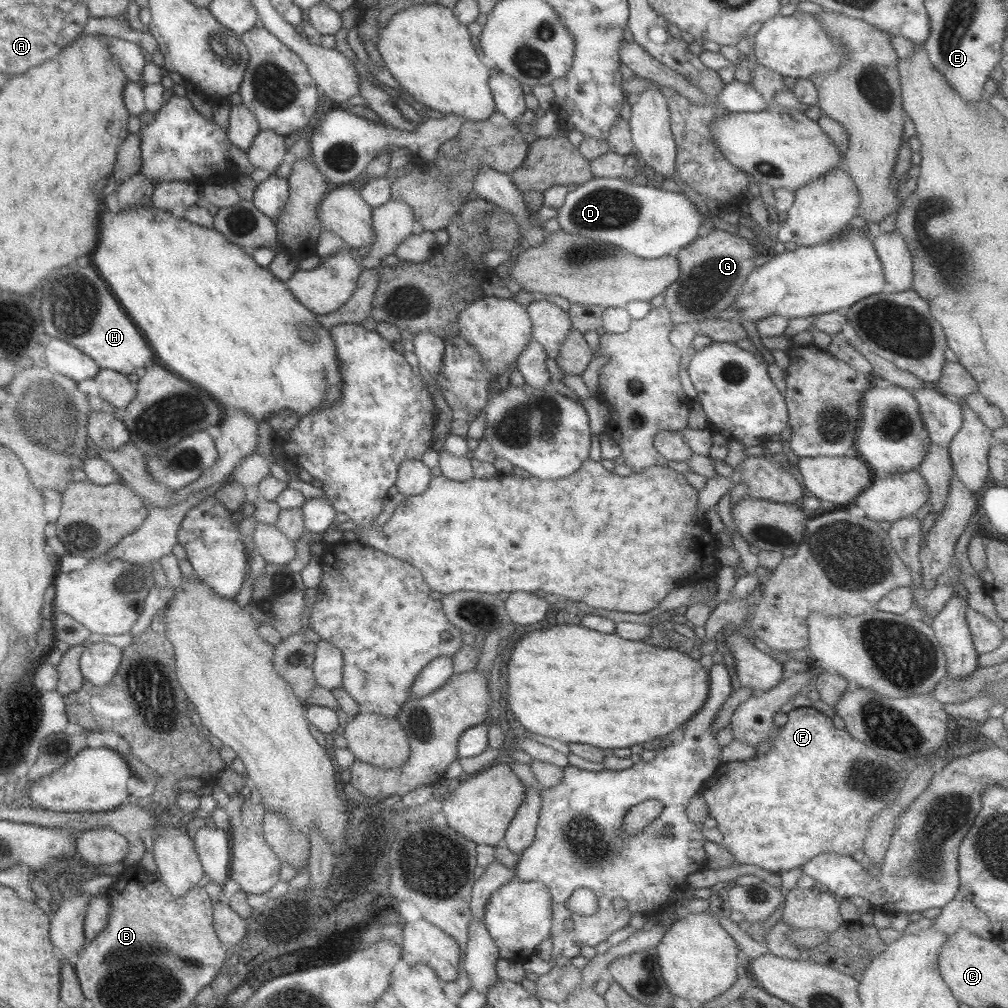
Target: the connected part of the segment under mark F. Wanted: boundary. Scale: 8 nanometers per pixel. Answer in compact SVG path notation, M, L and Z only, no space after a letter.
M796 707L788 712L788 722L781 727L778 736L773 740L773 746L767 754L755 756L753 759L720 763L709 780L702 786L700 796L706 801L709 816L715 817L717 827L724 837L724 847L734 856L739 864L755 864L772 872L782 873L805 865L812 857L822 853L838 853L838 855L852 856L856 851L863 850L866 836L870 830L870 819L878 811L882 811L896 801L900 795L900 789L906 782L909 771L900 762L880 756L870 746L859 742L846 729L838 729L832 723L832 719L813 707Z

